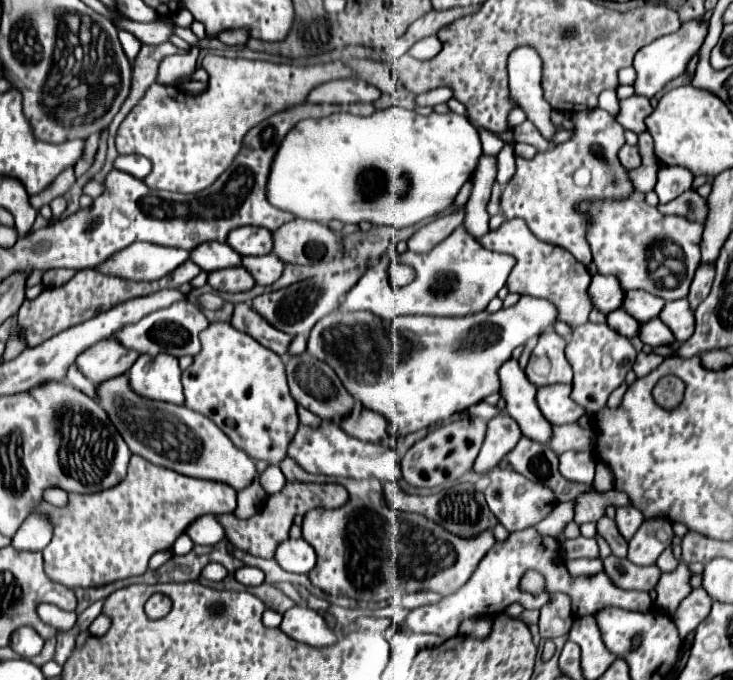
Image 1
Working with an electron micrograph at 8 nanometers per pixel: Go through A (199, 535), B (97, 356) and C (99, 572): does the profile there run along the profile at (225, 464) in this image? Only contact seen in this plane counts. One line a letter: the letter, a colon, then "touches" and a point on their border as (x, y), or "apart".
A: apart
B: touches (111, 378)
C: touches (184, 474)

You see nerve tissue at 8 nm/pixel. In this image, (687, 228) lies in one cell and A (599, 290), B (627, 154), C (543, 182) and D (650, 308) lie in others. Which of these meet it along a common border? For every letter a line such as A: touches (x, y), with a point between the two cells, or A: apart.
A: touches (614, 277)
B: apart
C: touches (590, 216)
D: touches (647, 292)

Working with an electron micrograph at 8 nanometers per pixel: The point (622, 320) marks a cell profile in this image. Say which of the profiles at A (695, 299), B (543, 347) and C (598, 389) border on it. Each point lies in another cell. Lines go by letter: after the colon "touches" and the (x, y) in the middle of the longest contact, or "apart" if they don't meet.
A: apart
B: apart
C: touches (617, 331)

